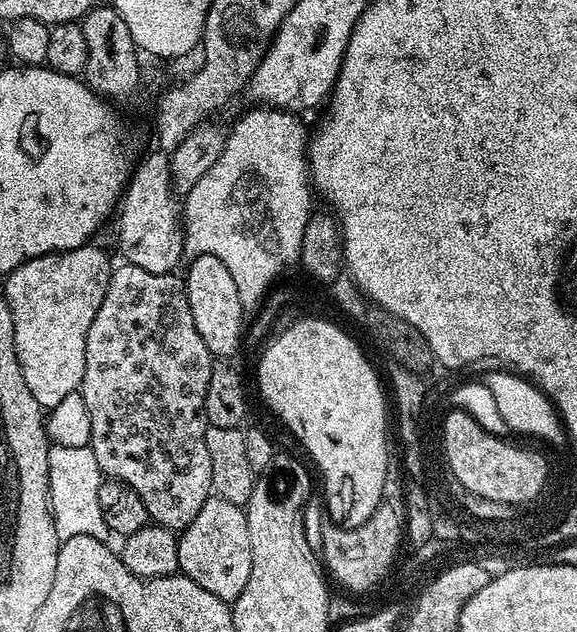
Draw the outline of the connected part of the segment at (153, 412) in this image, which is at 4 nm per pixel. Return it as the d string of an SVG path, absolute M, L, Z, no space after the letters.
M126 262L120 263L119 268L116 267L112 271L109 278L109 290L105 290L105 302L101 302L101 310L97 310L97 318L93 318L93 326L89 326L89 334L85 338L85 374L83 375L83 382L81 391L85 398L85 407L89 409L89 426L91 427L91 443L89 445L91 453L97 458L97 466L102 470L104 477L120 480L129 486L133 486L133 490L137 490L137 494L141 494L141 502L145 502L145 510L148 517L154 523L159 524L162 528L169 528L172 530L182 530L189 526L189 522L193 522L193 518L197 518L197 510L201 510L201 506L207 497L212 495L211 490L211 471L209 470L209 450L205 450L205 430L209 427L207 423L207 415L205 414L205 394L209 386L209 378L211 377L211 370L213 367L213 357L211 352L205 346L205 342L201 338L201 334L197 334L197 326L193 322L193 310L189 310L189 298L187 297L187 285L182 279L178 280L178 275L166 272L165 274L153 274L149 270L145 270L136 264L128 264Z

